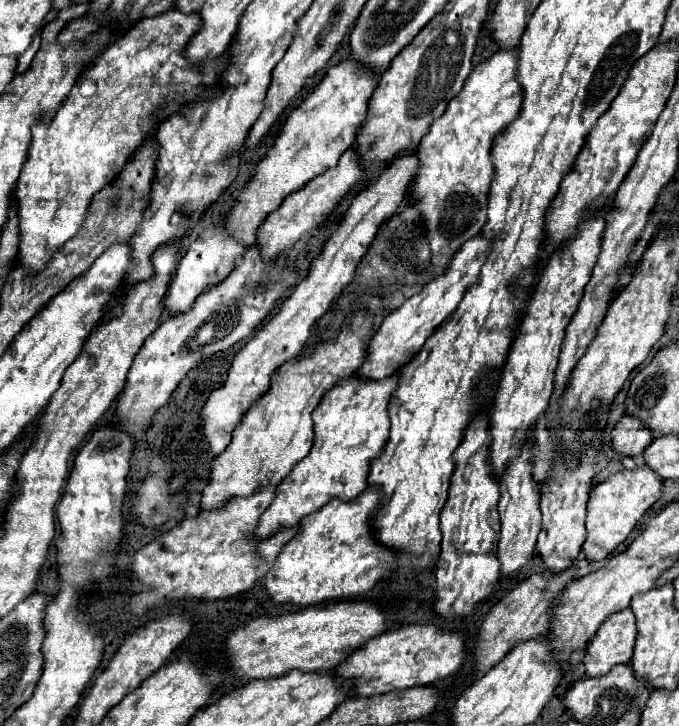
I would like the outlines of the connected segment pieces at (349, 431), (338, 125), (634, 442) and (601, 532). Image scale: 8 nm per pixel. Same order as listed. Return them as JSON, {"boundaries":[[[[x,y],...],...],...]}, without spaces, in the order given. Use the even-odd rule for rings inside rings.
{"boundaries":[[[[350,376],[322,398],[318,408],[312,412],[314,446],[276,488],[276,498],[260,516],[254,532],[256,540],[266,540],[280,528],[298,526],[304,516],[320,510],[334,498],[348,502],[366,490],[370,462],[388,442],[390,420],[386,408],[394,388],[396,380],[392,376],[382,380],[362,380]]],[[[344,60],[328,70],[314,92],[286,118],[274,146],[256,164],[236,202],[226,212],[224,228],[232,238],[244,246],[252,246],[258,224],[262,224],[262,220],[274,212],[274,208],[278,208],[290,192],[302,188],[302,184],[308,184],[310,178],[338,164],[342,152],[354,144],[376,84],[378,78],[372,72],[362,70],[352,60]]],[[[624,416],[612,430],[612,450],[620,456],[640,456],[652,442],[652,434],[634,416]]],[[[640,464],[636,470],[622,470],[614,476],[608,476],[604,482],[596,484],[590,490],[586,506],[588,536],[582,546],[586,560],[598,562],[604,560],[608,554],[612,554],[628,538],[636,522],[660,498],[660,494],[662,494],[662,480],[646,464]]]]}

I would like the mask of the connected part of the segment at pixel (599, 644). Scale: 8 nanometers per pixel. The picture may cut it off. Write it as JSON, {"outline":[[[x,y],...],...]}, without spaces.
{"outline":[[[630,608],[606,618],[586,648],[586,676],[604,676],[612,666],[628,664],[632,658],[634,640],[636,620]]]}

